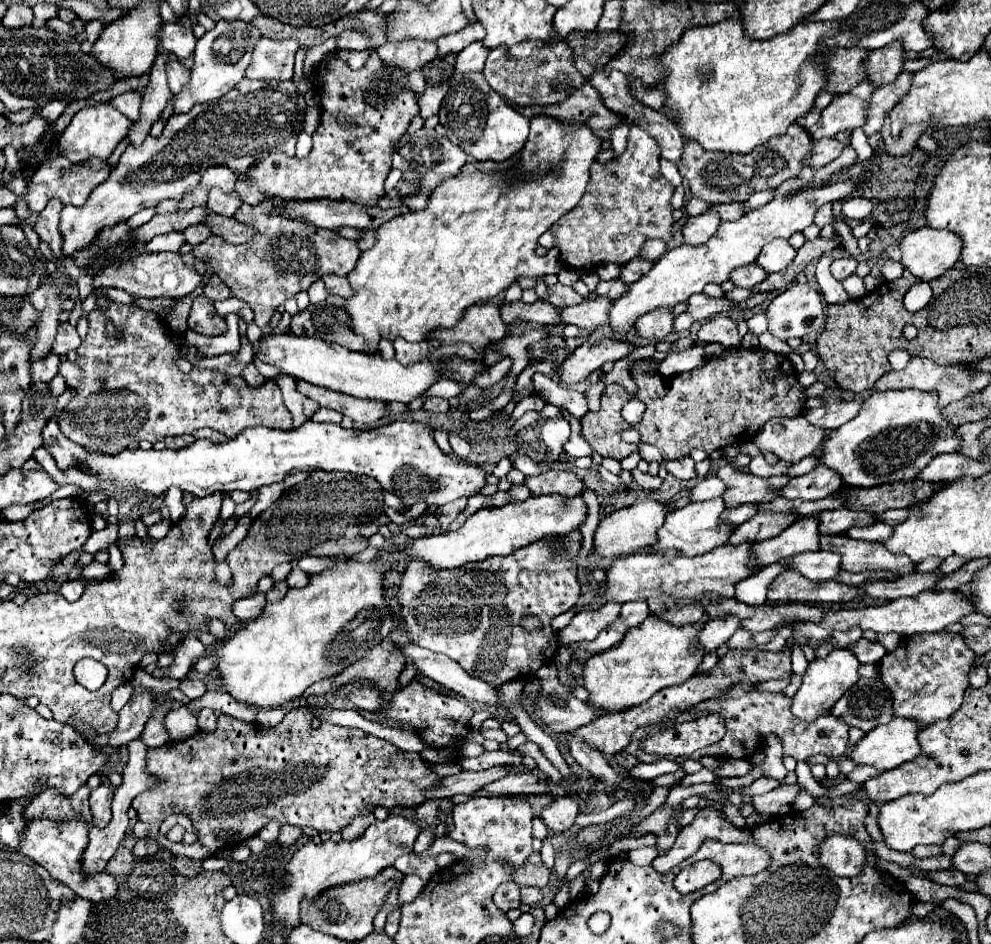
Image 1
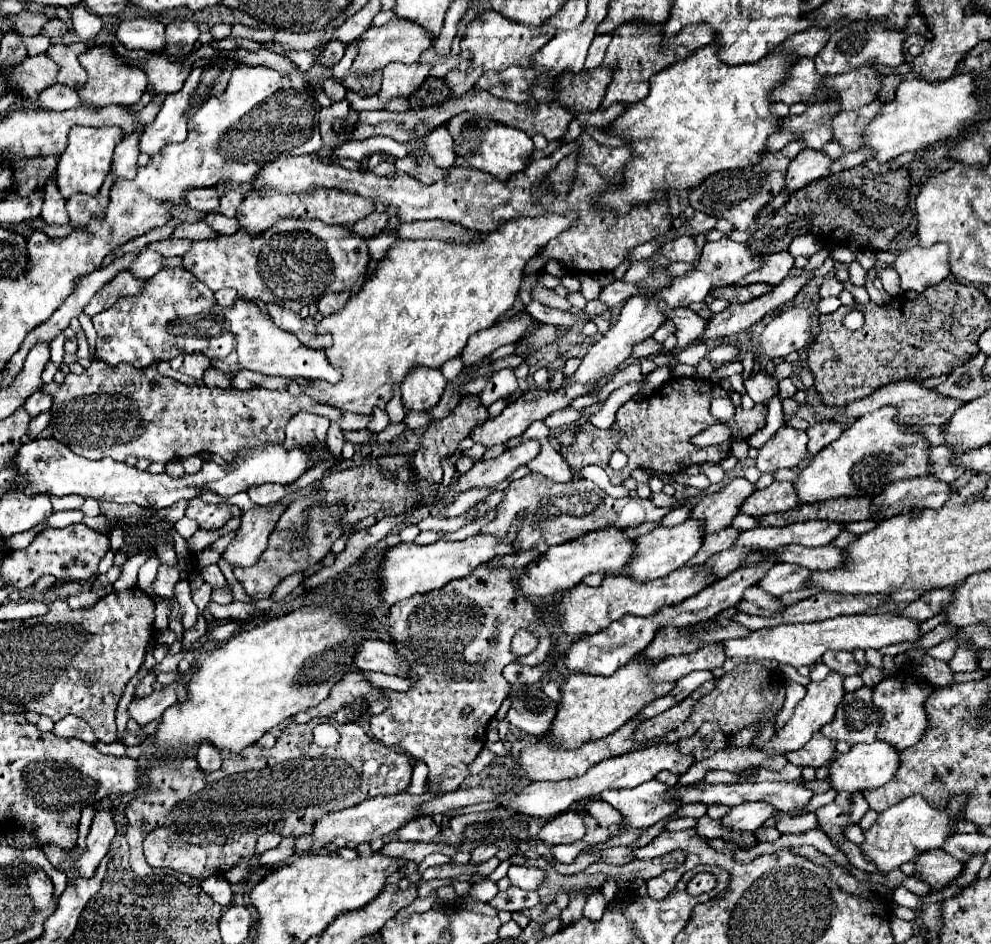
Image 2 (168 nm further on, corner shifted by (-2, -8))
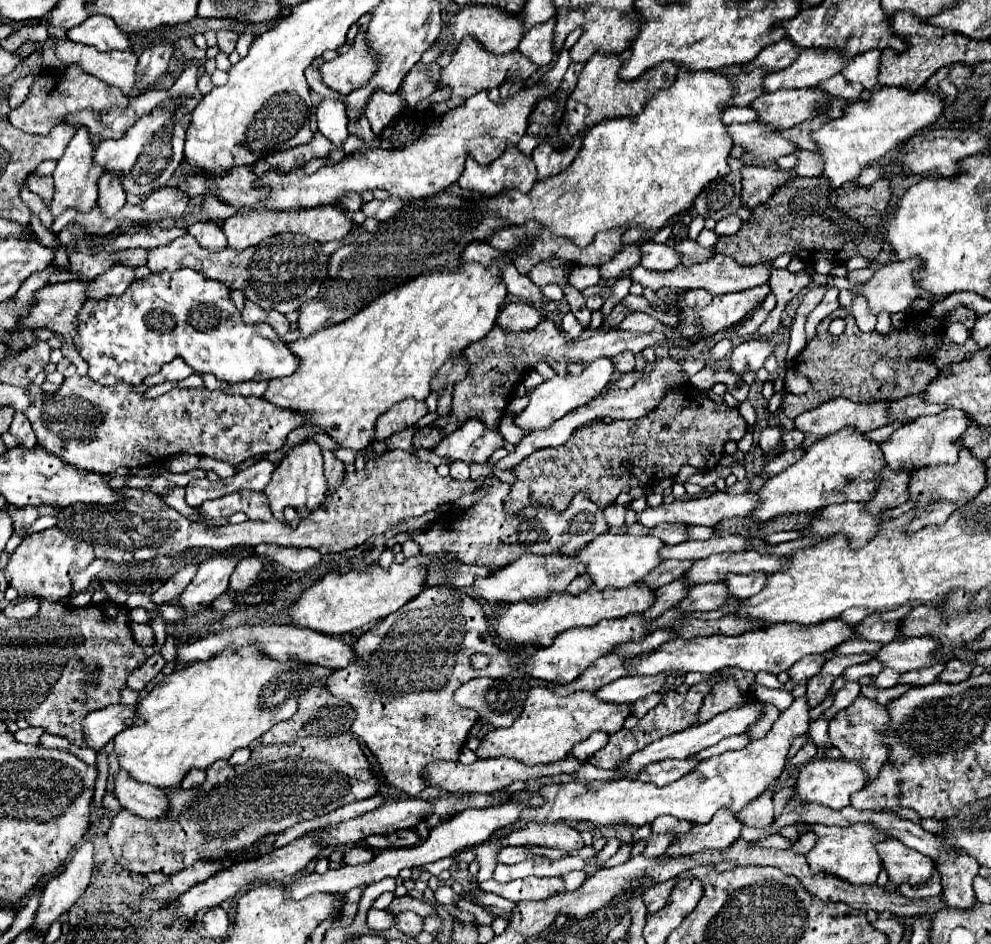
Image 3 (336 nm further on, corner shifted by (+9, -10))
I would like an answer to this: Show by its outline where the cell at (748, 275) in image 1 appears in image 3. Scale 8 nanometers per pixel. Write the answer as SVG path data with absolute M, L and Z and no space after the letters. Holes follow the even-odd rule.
M760 285L754 289L746 289L746 291L738 291L738 293L726 293L726 295L712 295L704 289L696 289L696 291L688 291L686 295L678 297L678 305L680 311L686 315L684 325L682 325L682 335L696 339L696 337L710 337L718 331L728 329L730 325L738 323L740 319L744 319L754 307L758 307L764 297L770 293L768 285Z

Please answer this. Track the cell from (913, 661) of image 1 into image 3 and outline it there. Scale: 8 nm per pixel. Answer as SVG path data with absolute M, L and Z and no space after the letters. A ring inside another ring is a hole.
M862 693L856 697L856 701L840 711L832 721L830 721L830 727L828 727L828 735L830 735L830 741L834 747L838 747L842 751L842 757L848 757L852 761L858 761L862 763L862 767L866 769L866 773L870 775L870 779L874 779L880 771L880 767L884 765L884 761L888 759L888 745L884 745L882 741L882 733L886 731L890 723L890 713L888 713L888 707L886 705L880 705L868 697L864 697Z

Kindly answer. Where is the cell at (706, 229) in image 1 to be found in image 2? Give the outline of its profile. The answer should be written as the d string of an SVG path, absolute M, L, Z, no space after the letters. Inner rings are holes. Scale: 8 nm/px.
M679 237L675 241L665 243L659 253L669 261L695 261L697 259L697 243L693 237Z

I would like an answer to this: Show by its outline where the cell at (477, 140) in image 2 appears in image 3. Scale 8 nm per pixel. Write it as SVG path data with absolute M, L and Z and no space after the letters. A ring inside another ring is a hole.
M508 145L506 151L488 165L480 165L468 155L458 185L466 191L492 197L508 189L530 191L528 187L532 187L534 181L536 165L532 157L524 155L516 145Z

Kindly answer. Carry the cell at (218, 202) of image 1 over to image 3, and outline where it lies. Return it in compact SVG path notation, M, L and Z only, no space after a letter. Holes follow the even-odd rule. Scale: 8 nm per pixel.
M194 223L192 227L188 227L188 233L196 237L198 243L202 243L204 247L212 249L212 251L220 251L226 245L226 235L222 231L220 225L214 223Z

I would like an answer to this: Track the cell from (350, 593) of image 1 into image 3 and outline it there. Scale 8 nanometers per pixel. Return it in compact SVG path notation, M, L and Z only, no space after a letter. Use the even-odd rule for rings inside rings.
M252 643L252 645L246 645L246 647L240 647L240 649L224 649L224 651L220 651L218 655L214 655L212 659L208 659L208 661L196 661L196 663L190 663L190 665L186 665L186 667L180 667L180 669L176 669L174 673L166 675L164 681L158 683L158 685L138 703L138 715L140 715L142 719L148 719L148 721L146 721L142 727L138 727L138 725L128 725L122 733L116 735L116 745L114 745L114 749L116 749L116 753L120 755L120 767L126 769L136 781L150 781L150 785L160 787L160 789L164 789L164 787L180 787L180 783L182 783L186 771L190 771L192 767L208 769L208 767L210 767L214 761L218 761L218 759L230 759L230 755L232 755L236 749L240 749L240 747L250 747L250 743L256 741L258 737L262 737L274 723L280 723L280 721L290 719L290 717L296 713L296 709L298 709L298 699L300 699L300 695L302 695L312 683L314 683L314 675L312 675L312 671L310 671L310 663L302 663L302 661L298 663L298 659L278 661L278 659L266 655L266 653L262 655L262 651L260 651L254 643Z

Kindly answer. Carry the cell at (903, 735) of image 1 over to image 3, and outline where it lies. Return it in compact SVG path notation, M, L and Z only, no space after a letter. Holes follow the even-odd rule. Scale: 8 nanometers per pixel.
M812 759L808 761L802 769L800 769L800 777L798 777L798 783L796 783L796 795L794 799L788 803L788 807L796 807L798 803L806 803L806 801L812 801L812 803L820 803L820 805L826 805L830 809L842 809L846 805L850 805L850 797L852 793L860 791L866 787L868 783L868 773L860 767L860 763L854 763L850 759Z

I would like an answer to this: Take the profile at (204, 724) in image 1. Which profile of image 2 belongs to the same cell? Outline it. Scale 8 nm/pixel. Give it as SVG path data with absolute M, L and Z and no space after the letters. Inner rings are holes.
M203 743L197 749L197 765L201 767L201 771L217 771L221 767L221 753L217 747L213 747L211 743Z

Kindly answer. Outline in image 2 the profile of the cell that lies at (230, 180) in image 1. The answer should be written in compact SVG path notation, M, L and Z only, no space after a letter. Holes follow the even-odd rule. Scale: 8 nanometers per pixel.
M209 187L209 189L193 189L193 191L183 193L183 201L189 207L203 209L203 211L213 211L217 207L217 193L215 193L213 187Z

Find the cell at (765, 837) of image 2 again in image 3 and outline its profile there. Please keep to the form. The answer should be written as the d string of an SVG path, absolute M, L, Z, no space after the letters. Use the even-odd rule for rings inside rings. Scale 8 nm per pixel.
M854 823L850 827L812 825L808 830L814 831L818 835L818 843L816 847L806 855L808 857L808 865L814 873L824 871L828 875L836 875L842 877L844 881L852 883L852 885L862 885L862 883L876 883L878 873L882 871L882 861L880 855L876 851L876 845L880 841L892 839L890 835L882 835L878 829L874 829L876 825L870 823Z

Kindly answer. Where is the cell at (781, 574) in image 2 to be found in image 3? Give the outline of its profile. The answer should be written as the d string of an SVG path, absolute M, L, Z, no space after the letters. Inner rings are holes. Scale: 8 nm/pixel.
M750 573L750 575L728 575L726 577L726 585L730 589L730 593L734 597L740 599L748 599L756 593L762 591L762 587L766 585L766 573Z

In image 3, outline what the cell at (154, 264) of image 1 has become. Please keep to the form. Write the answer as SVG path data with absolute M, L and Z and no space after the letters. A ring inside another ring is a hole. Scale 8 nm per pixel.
M88 279L54 283L42 287L38 291L38 307L34 307L34 315L22 323L24 327L46 327L60 337L70 337L78 349L78 329L76 319L86 301Z

